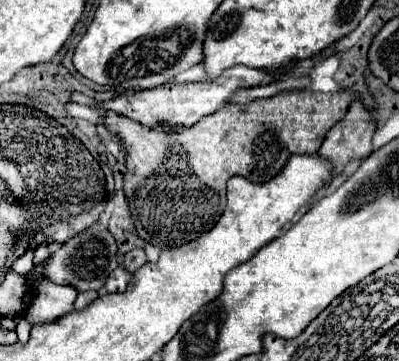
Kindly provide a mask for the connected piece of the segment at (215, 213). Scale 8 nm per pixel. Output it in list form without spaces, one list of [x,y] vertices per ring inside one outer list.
[[[281,91],[267,99],[255,99],[247,105],[227,103],[223,109],[207,115],[193,127],[145,127],[135,123],[125,115],[117,115],[113,111],[105,113],[105,129],[125,151],[125,177],[123,189],[129,199],[131,217],[135,221],[139,237],[157,247],[177,247],[179,243],[187,243],[209,231],[221,217],[227,205],[227,181],[233,175],[245,175],[251,181],[269,181],[275,177],[287,163],[287,159],[295,153],[317,153],[323,139],[331,131],[335,123],[339,123],[351,101],[355,101],[359,93],[353,91],[337,91],[337,93],[321,93],[321,91]]]

